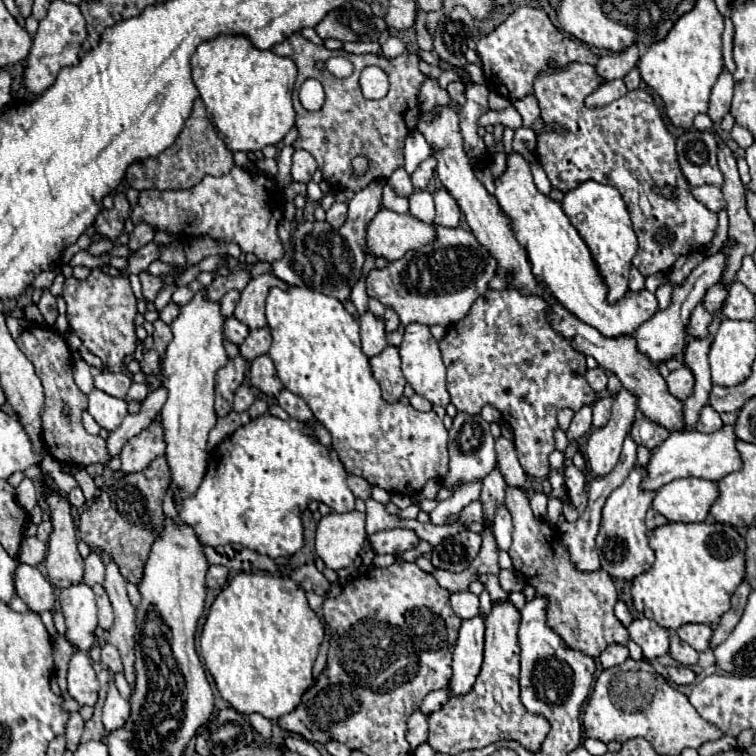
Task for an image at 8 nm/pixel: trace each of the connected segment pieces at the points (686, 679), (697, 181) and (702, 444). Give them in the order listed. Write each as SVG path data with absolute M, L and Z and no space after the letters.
M667 666L667 674L673 684L693 684L695 682L695 672L687 666Z
M687 130L677 138L677 156L681 170L691 186L723 184L723 174L717 166L717 140L711 130Z
M725 424L719 432L713 432L707 436L693 436L691 430L671 432L671 436L651 452L651 462L647 466L647 478L641 482L641 486L645 490L659 490L661 486L677 478L689 478L689 476L719 482L727 474L743 468L743 460L735 444L737 444L737 436L735 436L733 424Z

